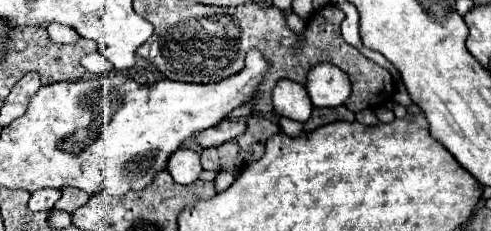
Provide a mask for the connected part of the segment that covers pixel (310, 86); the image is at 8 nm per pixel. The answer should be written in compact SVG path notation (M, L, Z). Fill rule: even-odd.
M314 64L306 74L306 90L314 106L340 106L350 96L348 76L334 64Z

